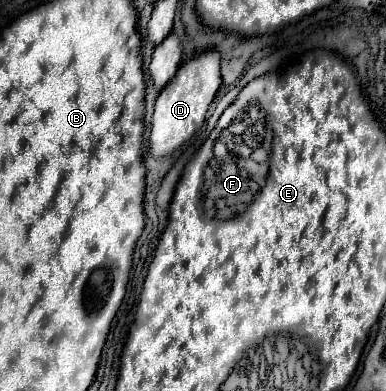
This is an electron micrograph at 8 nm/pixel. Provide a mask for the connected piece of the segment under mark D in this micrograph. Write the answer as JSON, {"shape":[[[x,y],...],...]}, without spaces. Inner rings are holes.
{"shape":[[[209,49],[179,67],[177,75],[173,77],[173,81],[169,81],[169,85],[165,85],[165,89],[159,93],[155,103],[155,113],[151,121],[151,133],[149,133],[149,153],[153,157],[159,159],[171,155],[175,149],[179,149],[201,129],[207,117],[207,109],[219,85],[221,85],[219,51]]]}

